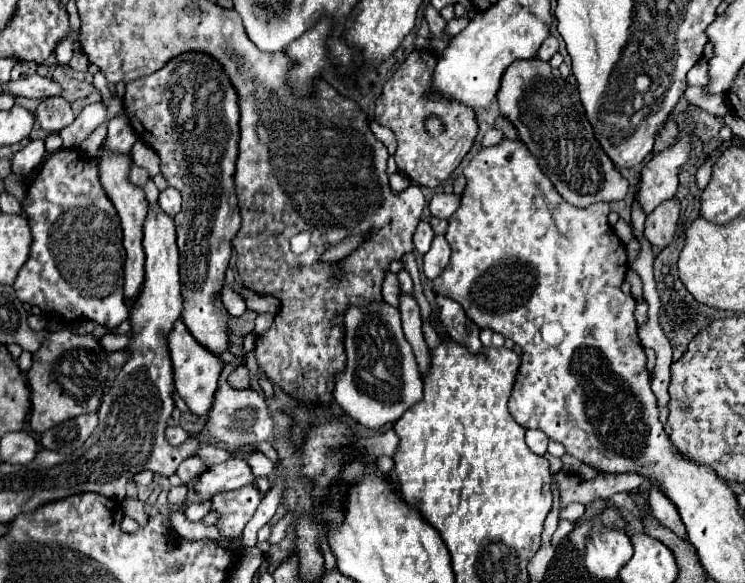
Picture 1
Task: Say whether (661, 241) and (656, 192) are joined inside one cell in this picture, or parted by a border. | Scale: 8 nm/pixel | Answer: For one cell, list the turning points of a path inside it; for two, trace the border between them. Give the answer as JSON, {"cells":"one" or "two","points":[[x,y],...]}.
{"cells":"two","points":[[647,216],[650,216],[652,214],[652,211],[654,211],[654,209],[656,209],[658,205],[664,203],[664,201],[675,198]]}

